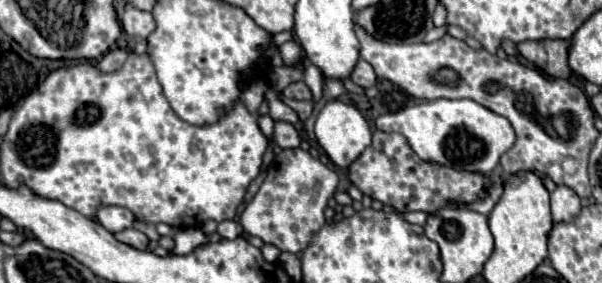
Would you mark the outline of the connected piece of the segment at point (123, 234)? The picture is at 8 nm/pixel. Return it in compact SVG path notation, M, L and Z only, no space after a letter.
M123 229L123 231L115 233L115 239L121 241L121 243L131 245L131 247L135 247L135 249L141 249L141 251L143 251L143 249L147 247L147 243L149 243L147 235L143 235L143 233L137 231L137 229Z

